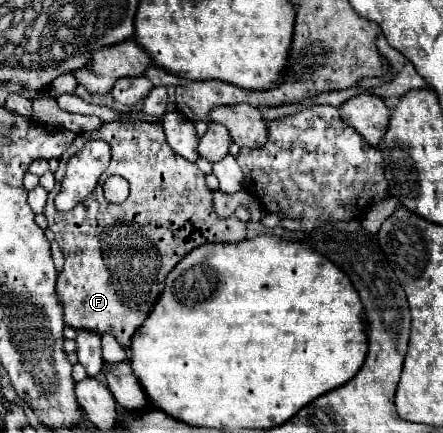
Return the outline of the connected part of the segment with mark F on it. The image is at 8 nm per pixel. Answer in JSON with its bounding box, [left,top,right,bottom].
[43,120,245,348]

